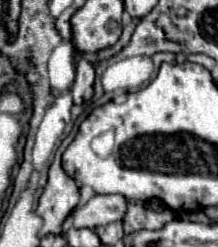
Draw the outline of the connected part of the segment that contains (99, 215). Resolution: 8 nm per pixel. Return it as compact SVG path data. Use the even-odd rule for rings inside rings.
M96 194L86 206L76 210L72 224L76 228L96 228L96 226L110 224L116 220L122 220L126 206L128 206L128 202L124 196Z

